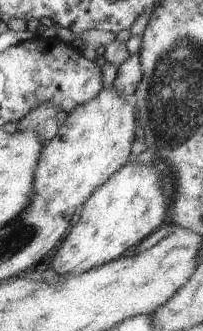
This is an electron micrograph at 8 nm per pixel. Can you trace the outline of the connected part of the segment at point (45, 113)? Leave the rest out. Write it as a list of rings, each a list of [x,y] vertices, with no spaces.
[[[41,104],[25,116],[25,121],[17,122],[18,131],[34,131],[43,141],[44,146],[57,135],[68,114],[53,104]]]

